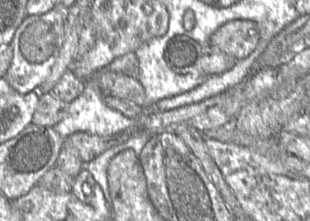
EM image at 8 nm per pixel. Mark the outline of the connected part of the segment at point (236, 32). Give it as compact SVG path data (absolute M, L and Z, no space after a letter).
M236 19L220 26L210 37L210 46L235 61L247 58L258 45L260 31L252 20Z

